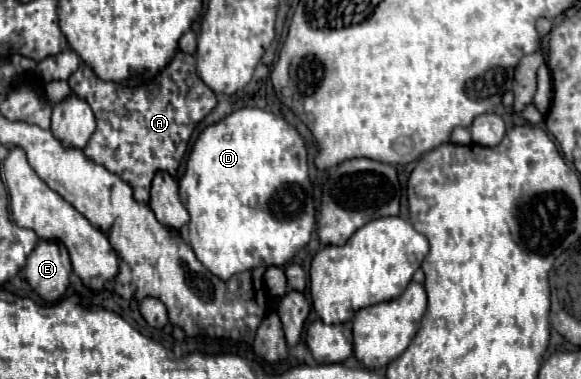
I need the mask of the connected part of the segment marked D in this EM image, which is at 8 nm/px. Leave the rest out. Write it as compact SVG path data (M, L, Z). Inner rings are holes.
M239 108L201 130L187 158L187 170L179 180L179 196L189 212L187 232L195 256L223 280L239 270L287 264L309 242L315 224L313 186L309 184L303 138L281 116L261 108Z

